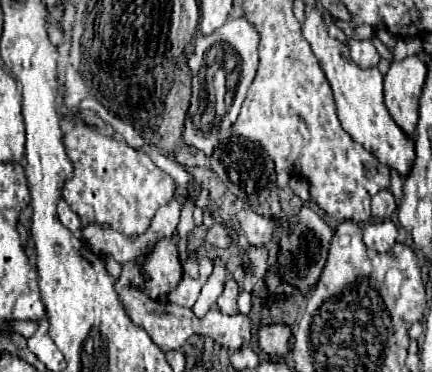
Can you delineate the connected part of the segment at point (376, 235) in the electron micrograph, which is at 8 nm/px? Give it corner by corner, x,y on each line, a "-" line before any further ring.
389,219
371,221
371,223
367,223
367,227
363,231
365,245
379,253
387,253
387,249
391,249
395,245
395,237
397,237
397,227

